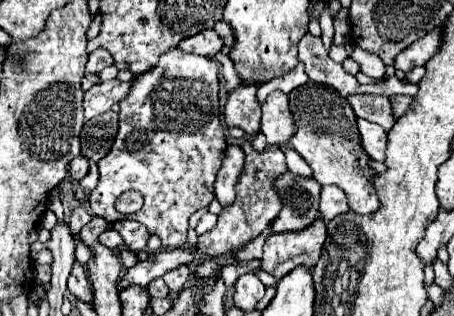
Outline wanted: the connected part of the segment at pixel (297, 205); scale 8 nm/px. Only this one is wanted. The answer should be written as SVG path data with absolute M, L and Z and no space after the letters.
M287 171L277 177L275 189L281 197L283 209L271 223L273 233L301 231L307 229L313 221L323 219L319 211L321 185L317 185L317 181L299 179L291 171Z

